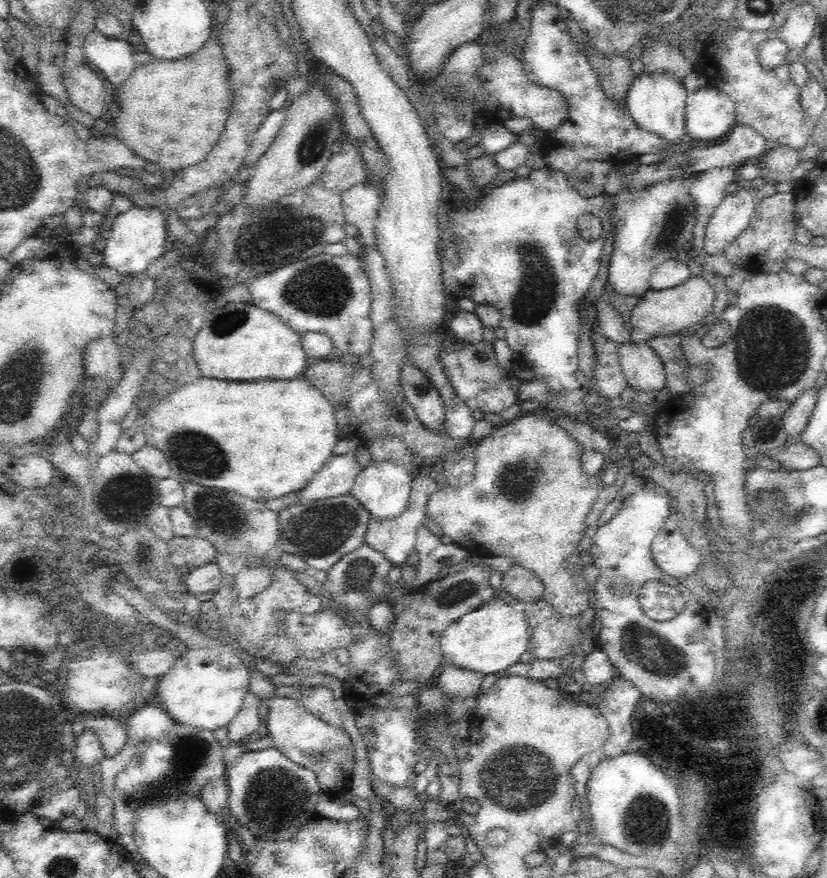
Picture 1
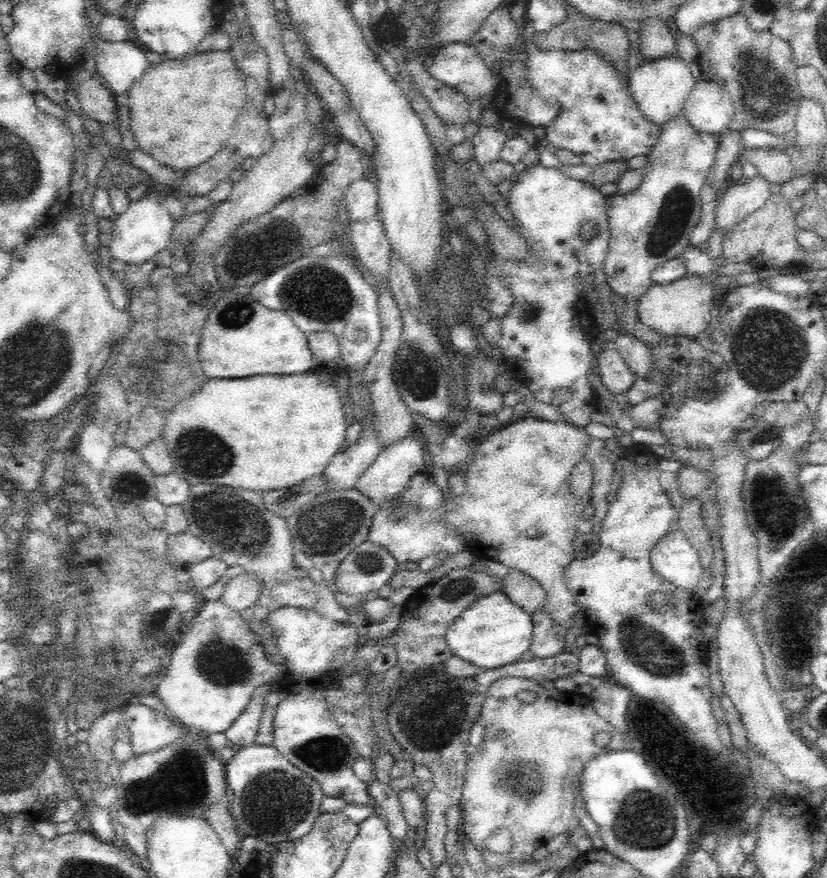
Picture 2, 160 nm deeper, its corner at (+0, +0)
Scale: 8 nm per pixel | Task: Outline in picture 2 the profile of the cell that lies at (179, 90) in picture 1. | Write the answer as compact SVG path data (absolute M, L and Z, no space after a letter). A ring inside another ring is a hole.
M202 49L188 60L164 60L143 72L128 90L130 128L146 154L169 169L196 168L228 140L246 104L245 81L232 51Z

